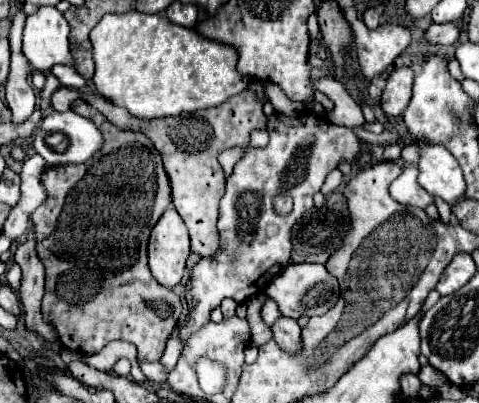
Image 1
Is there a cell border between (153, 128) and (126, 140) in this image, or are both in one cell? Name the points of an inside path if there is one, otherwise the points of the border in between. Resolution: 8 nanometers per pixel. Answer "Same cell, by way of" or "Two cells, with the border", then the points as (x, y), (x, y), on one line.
Two cells, with the border (88, 102), (119, 129), (145, 132), (145, 135), (155, 144), (157, 151), (161, 153), (163, 165), (167, 170), (170, 181)

